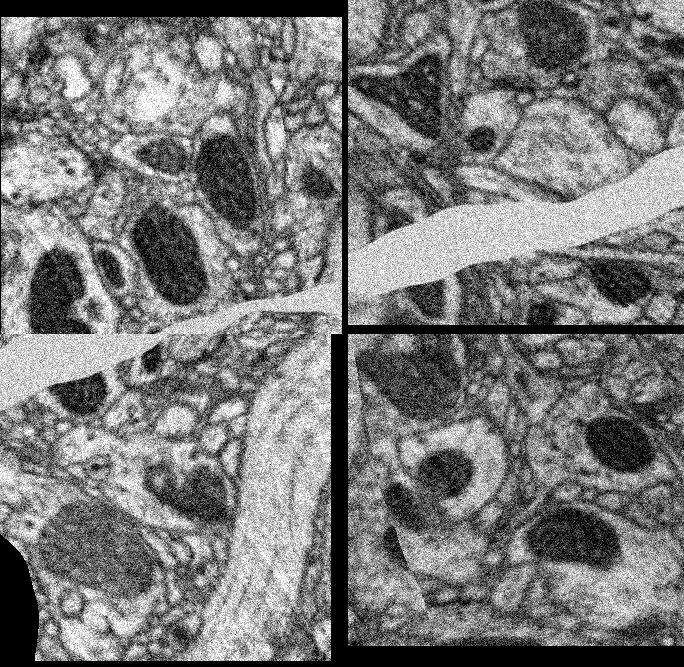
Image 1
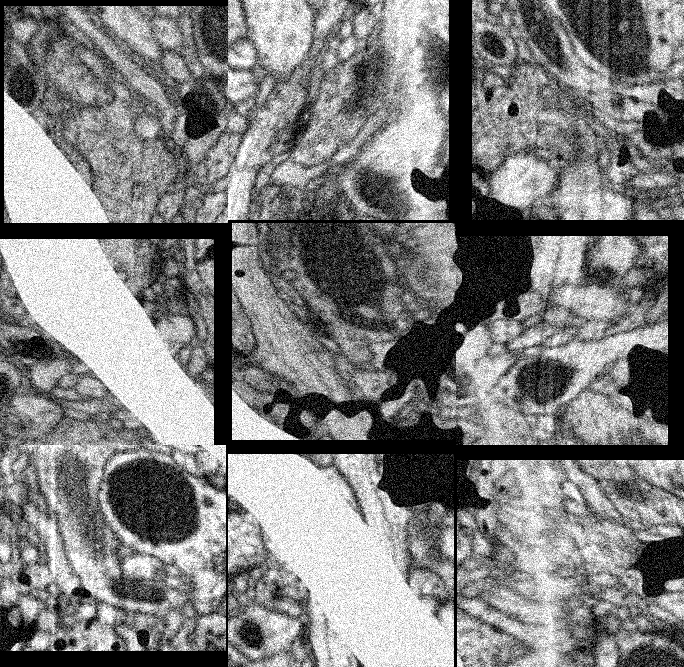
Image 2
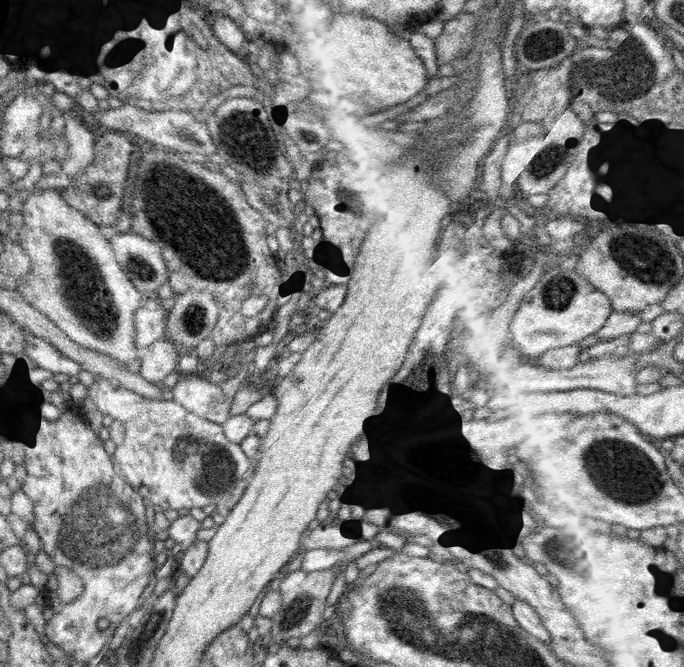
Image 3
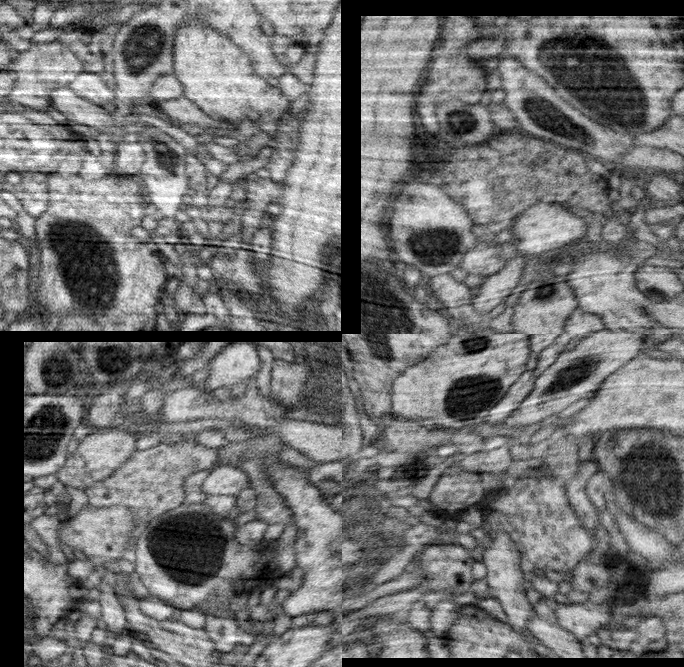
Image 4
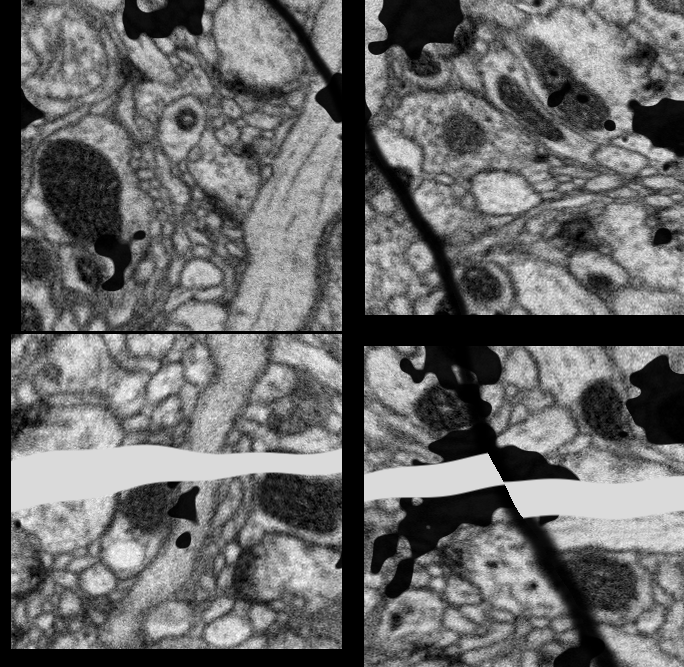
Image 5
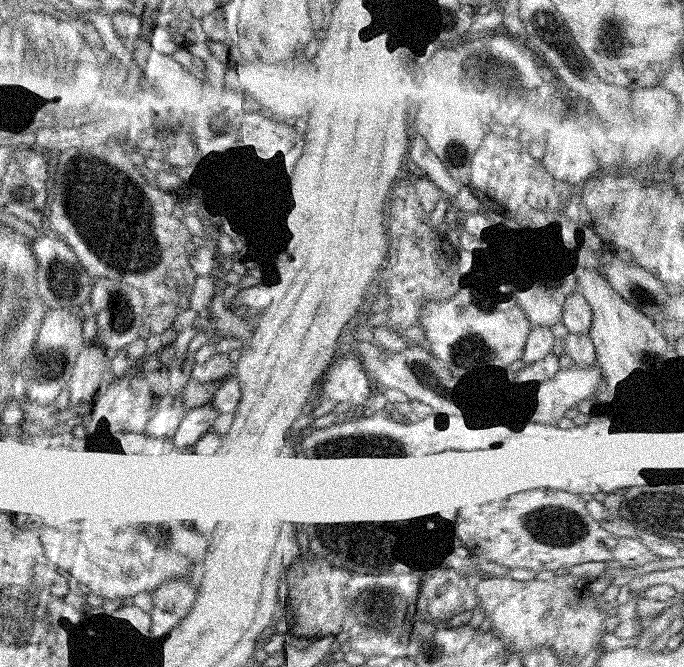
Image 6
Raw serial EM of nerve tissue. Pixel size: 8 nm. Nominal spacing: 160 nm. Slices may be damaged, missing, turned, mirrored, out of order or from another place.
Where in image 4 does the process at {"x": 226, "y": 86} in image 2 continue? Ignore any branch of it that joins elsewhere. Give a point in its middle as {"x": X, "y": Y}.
{"x": 181, "y": 109}

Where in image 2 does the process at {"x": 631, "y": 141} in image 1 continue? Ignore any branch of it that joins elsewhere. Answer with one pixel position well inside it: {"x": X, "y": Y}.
{"x": 517, "y": 184}

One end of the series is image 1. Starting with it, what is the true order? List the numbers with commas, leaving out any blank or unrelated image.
1, 3, 6, 5, 4, 2

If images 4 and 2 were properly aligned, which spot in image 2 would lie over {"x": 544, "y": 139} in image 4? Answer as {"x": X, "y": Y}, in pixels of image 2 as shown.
{"x": 559, "y": 79}

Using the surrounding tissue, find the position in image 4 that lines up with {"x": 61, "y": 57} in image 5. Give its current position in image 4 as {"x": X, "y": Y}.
{"x": 23, "y": 145}

